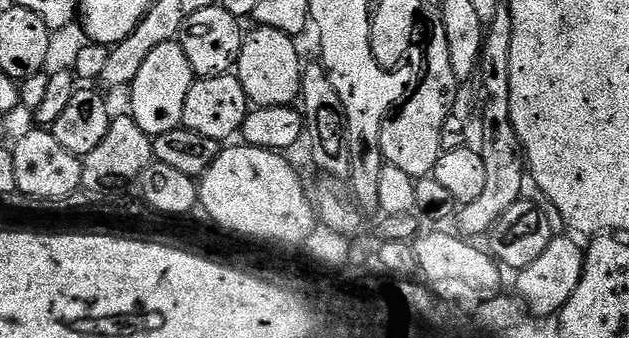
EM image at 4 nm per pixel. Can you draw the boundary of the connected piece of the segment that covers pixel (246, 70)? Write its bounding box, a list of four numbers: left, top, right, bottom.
[236,26,304,107]

